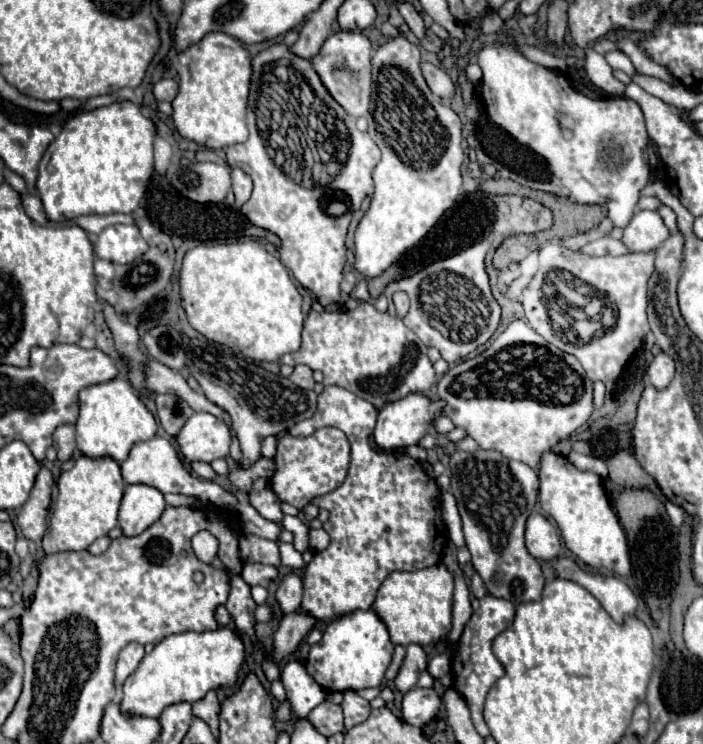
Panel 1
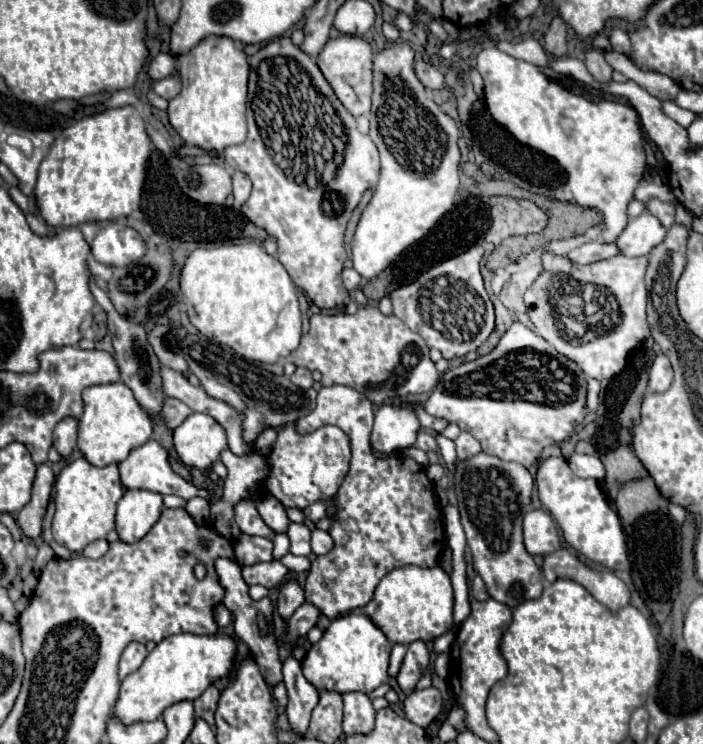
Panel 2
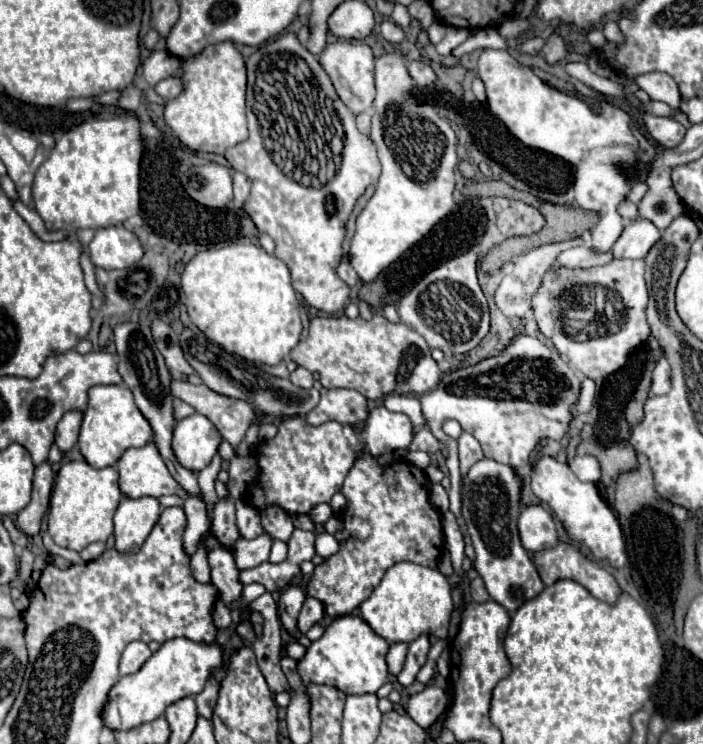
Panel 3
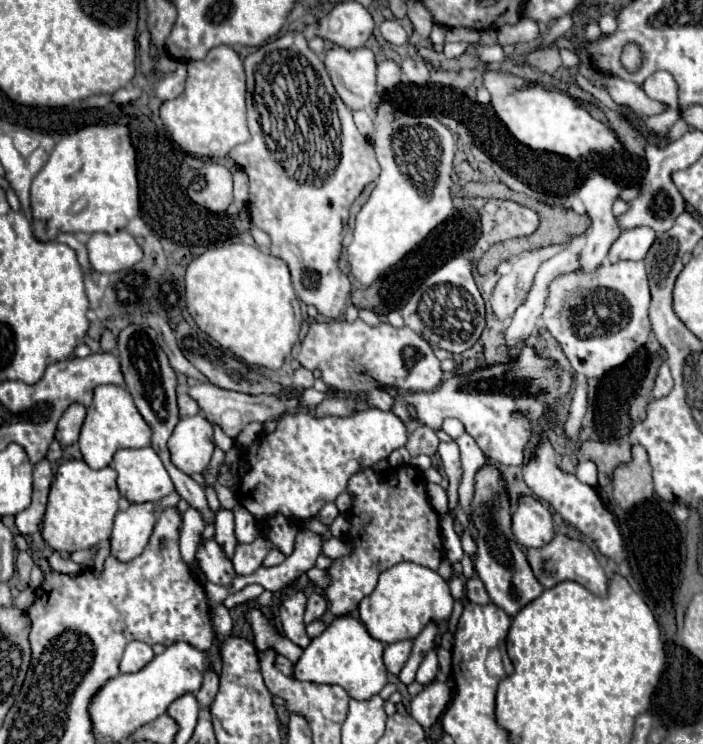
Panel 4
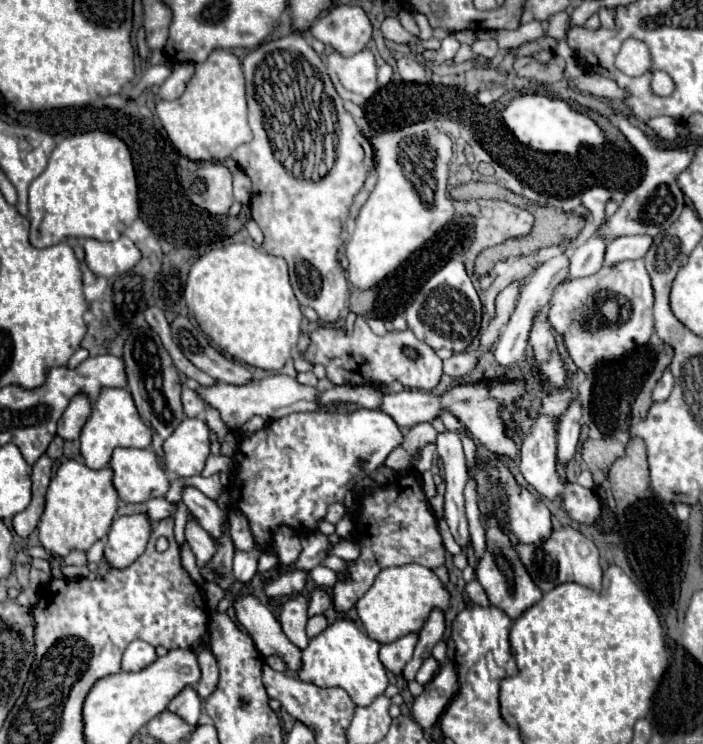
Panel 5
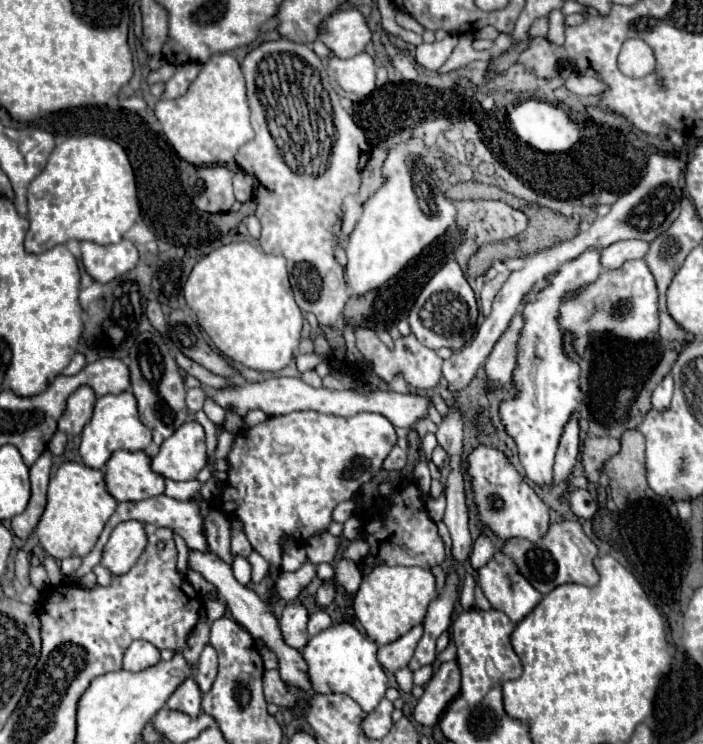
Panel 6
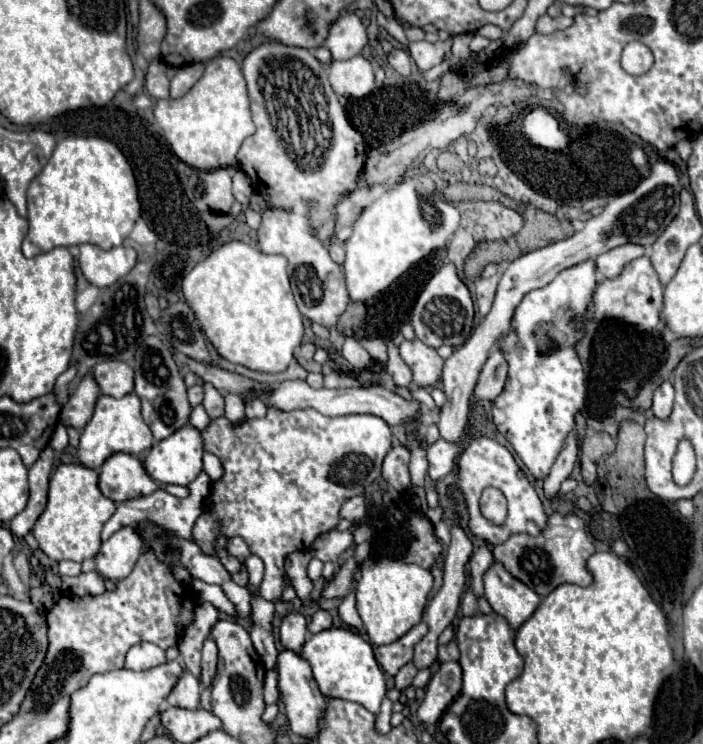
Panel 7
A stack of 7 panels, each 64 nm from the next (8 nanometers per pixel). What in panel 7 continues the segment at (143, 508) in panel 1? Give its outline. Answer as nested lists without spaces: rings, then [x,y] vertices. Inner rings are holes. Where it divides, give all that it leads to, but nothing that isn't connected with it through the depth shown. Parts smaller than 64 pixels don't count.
[[[122,528],[116,534],[112,534],[96,554],[96,572],[104,580],[118,582],[126,578],[138,556],[142,552],[140,536],[132,532],[132,528]]]

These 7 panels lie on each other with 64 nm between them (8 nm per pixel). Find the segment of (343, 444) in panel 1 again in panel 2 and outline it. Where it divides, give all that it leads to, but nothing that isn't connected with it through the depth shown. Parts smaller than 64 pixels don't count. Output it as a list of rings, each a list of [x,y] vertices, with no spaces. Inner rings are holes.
[[[294,424],[280,428],[278,438],[266,456],[270,468],[262,488],[272,494],[284,508],[304,510],[316,500],[328,502],[346,478],[350,466],[350,438],[338,426],[322,426],[308,434],[298,434]]]

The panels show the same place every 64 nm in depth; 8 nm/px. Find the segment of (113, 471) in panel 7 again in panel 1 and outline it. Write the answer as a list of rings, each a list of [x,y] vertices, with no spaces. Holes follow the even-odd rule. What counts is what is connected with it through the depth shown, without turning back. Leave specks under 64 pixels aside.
[[[150,438],[146,442],[136,444],[130,450],[130,456],[120,464],[122,468],[122,476],[126,480],[126,484],[146,484],[152,486],[156,490],[160,490],[162,494],[174,492],[174,494],[184,494],[184,496],[194,496],[198,498],[202,504],[206,506],[216,506],[216,508],[234,508],[236,506],[236,496],[228,490],[224,490],[214,482],[204,482],[198,480],[194,476],[190,476],[184,466],[182,460],[178,458],[178,452],[174,448],[174,444],[166,438]]]

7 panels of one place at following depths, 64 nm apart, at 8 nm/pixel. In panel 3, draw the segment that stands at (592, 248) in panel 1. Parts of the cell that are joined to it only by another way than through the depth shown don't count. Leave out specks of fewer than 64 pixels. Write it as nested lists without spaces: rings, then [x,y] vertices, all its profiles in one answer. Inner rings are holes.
[[[576,246],[576,248],[568,248],[564,250],[550,266],[550,270],[556,268],[592,268],[592,266],[600,266],[612,260],[612,254],[606,252],[604,256],[592,256],[592,248],[588,246]]]

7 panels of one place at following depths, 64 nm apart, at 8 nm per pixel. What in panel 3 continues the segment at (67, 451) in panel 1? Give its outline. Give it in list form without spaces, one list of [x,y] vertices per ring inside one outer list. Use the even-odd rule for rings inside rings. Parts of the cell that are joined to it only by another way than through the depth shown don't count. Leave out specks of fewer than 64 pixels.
[[[70,410],[62,416],[56,428],[56,444],[60,446],[62,452],[70,450],[78,442],[78,430],[82,424],[82,412],[80,410]]]

